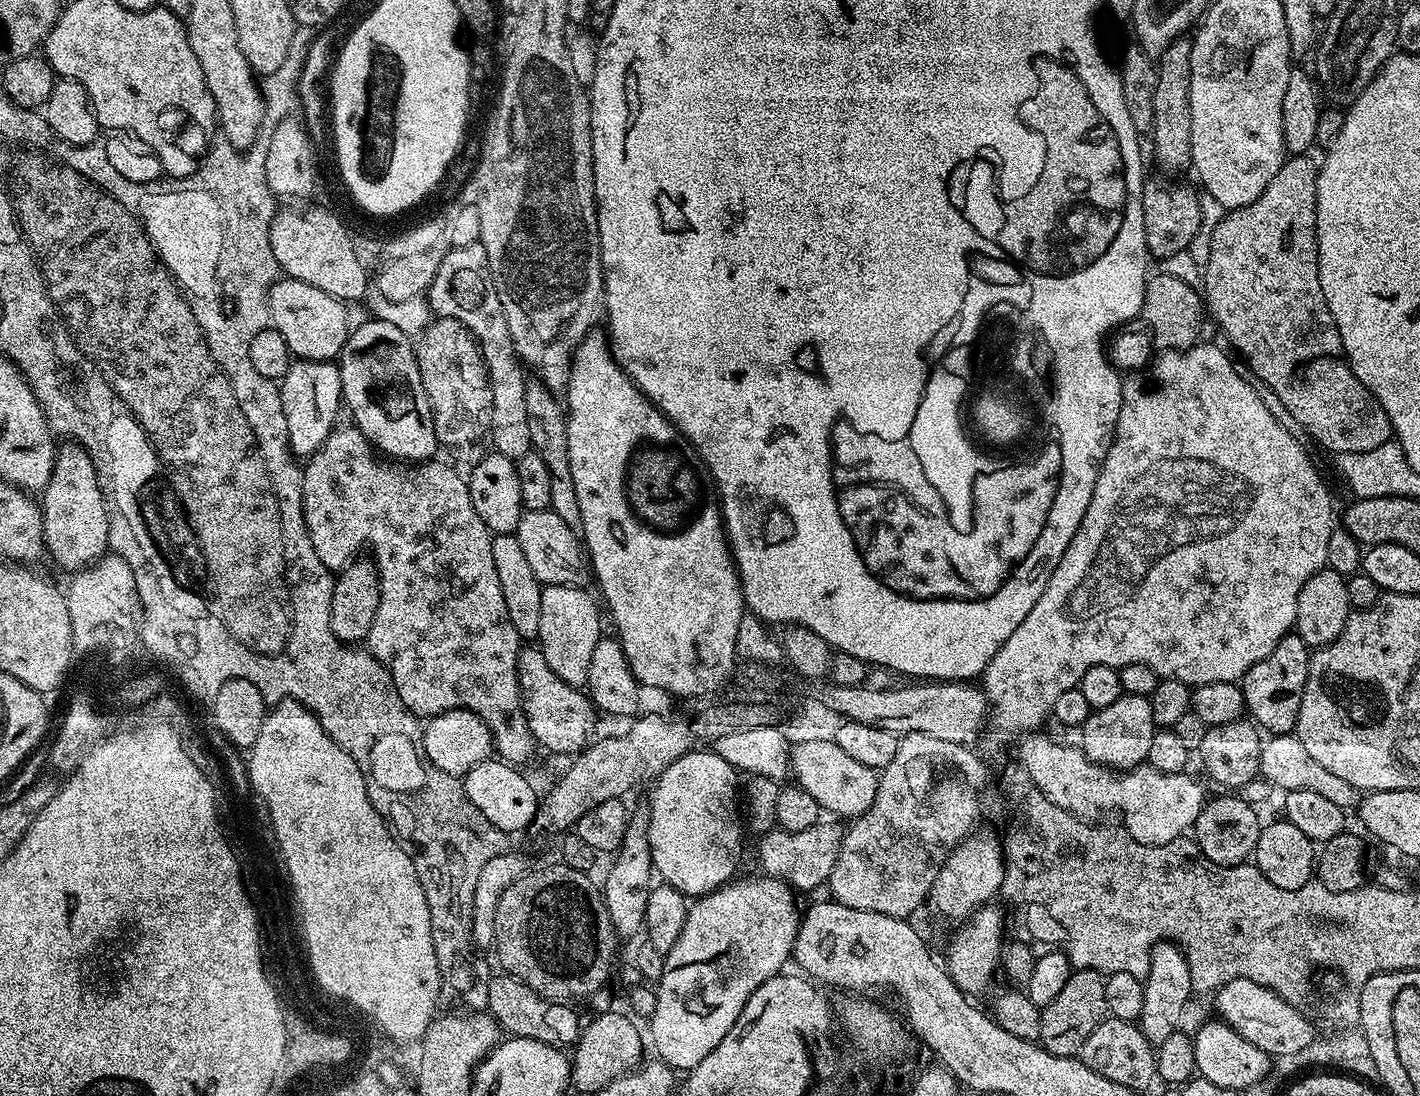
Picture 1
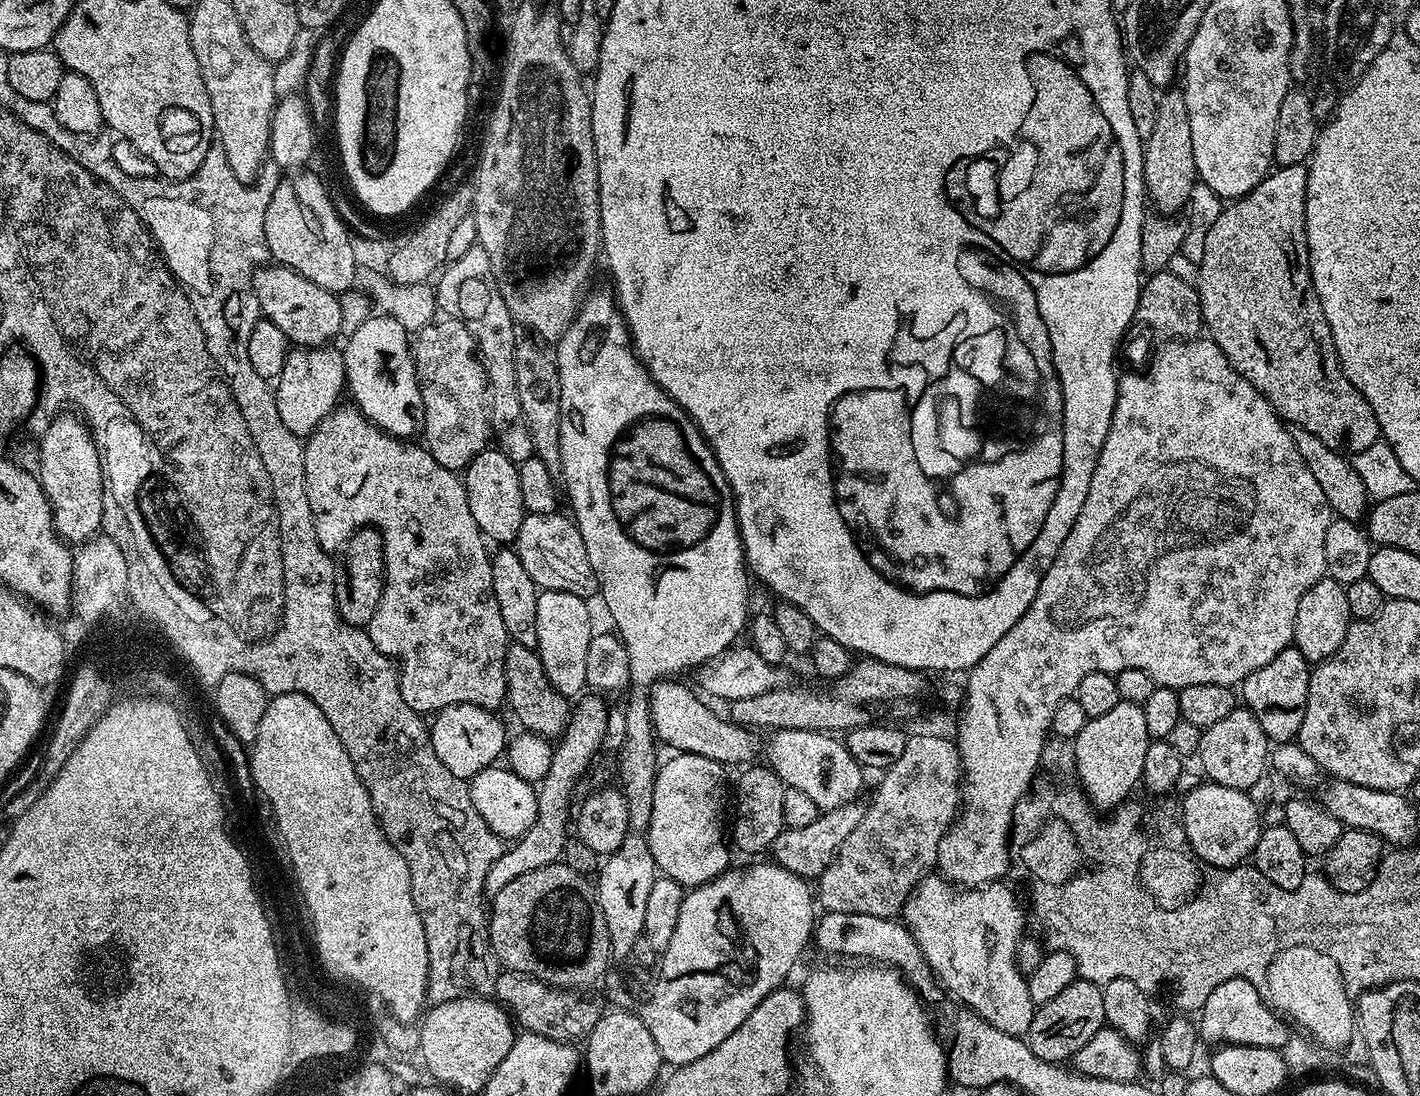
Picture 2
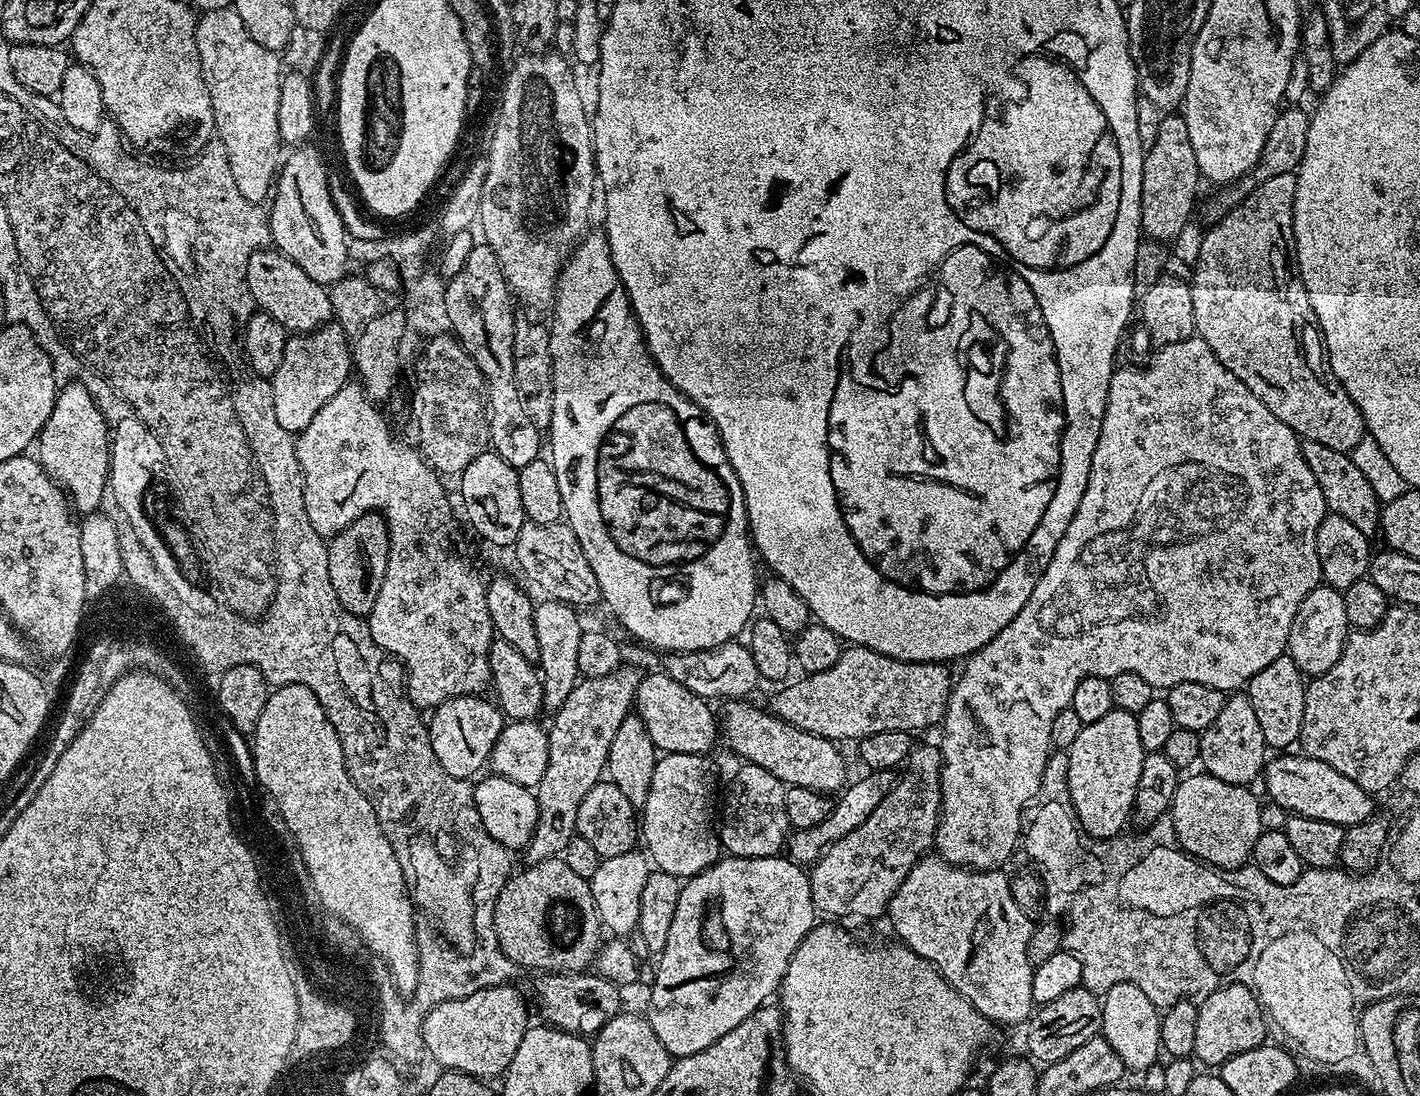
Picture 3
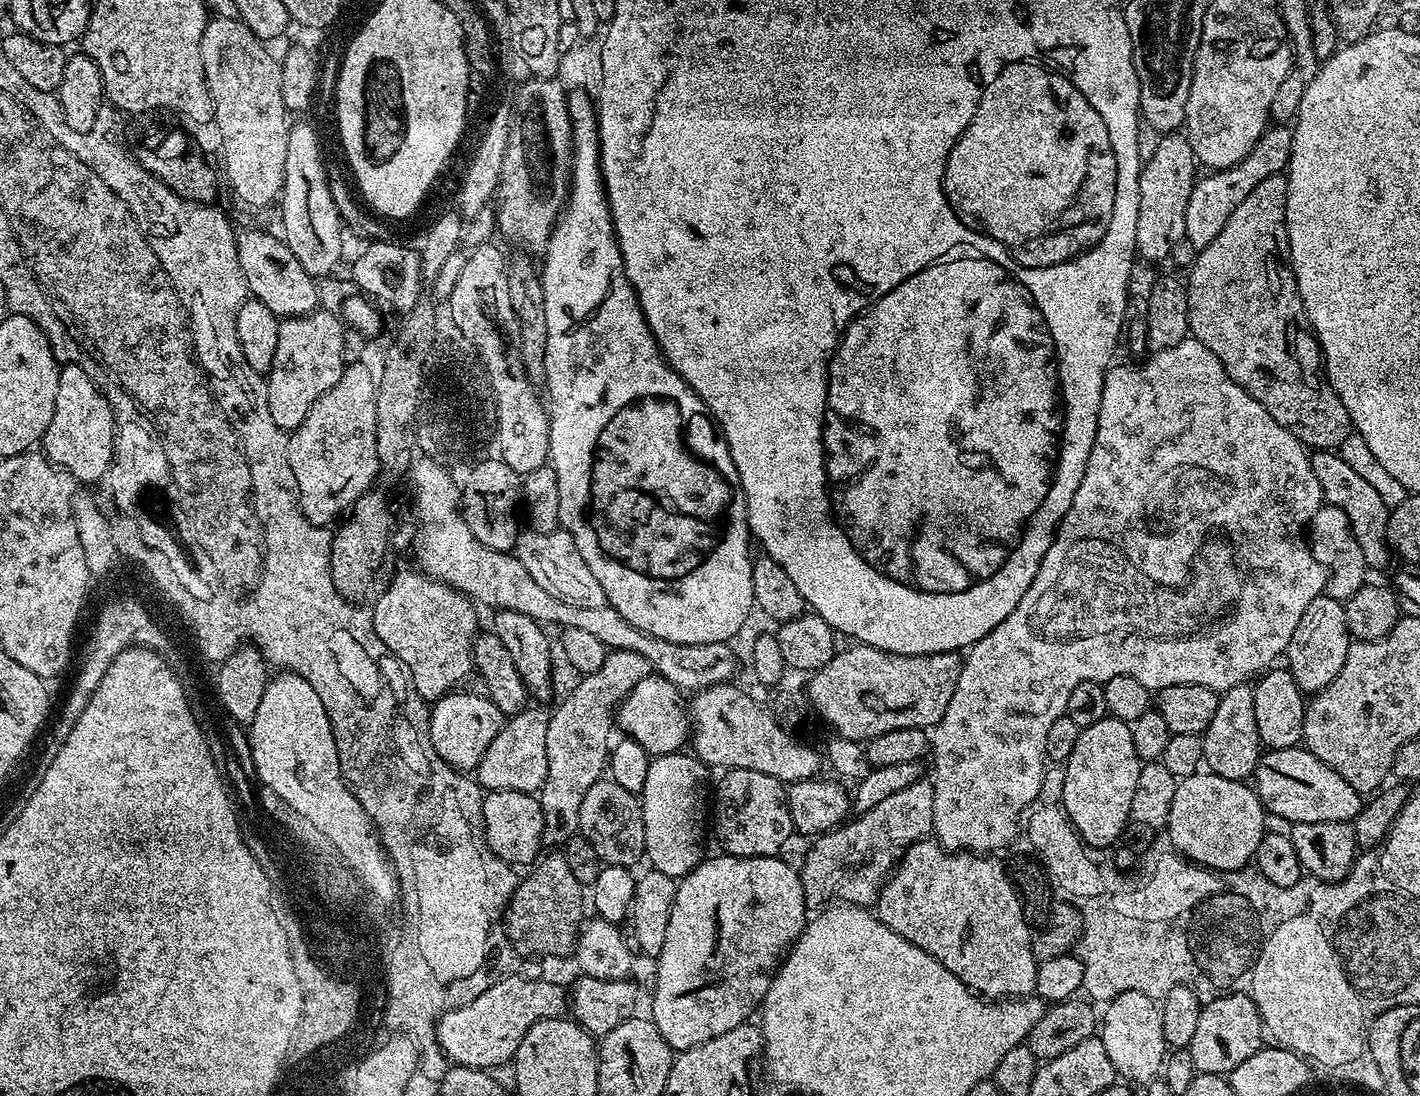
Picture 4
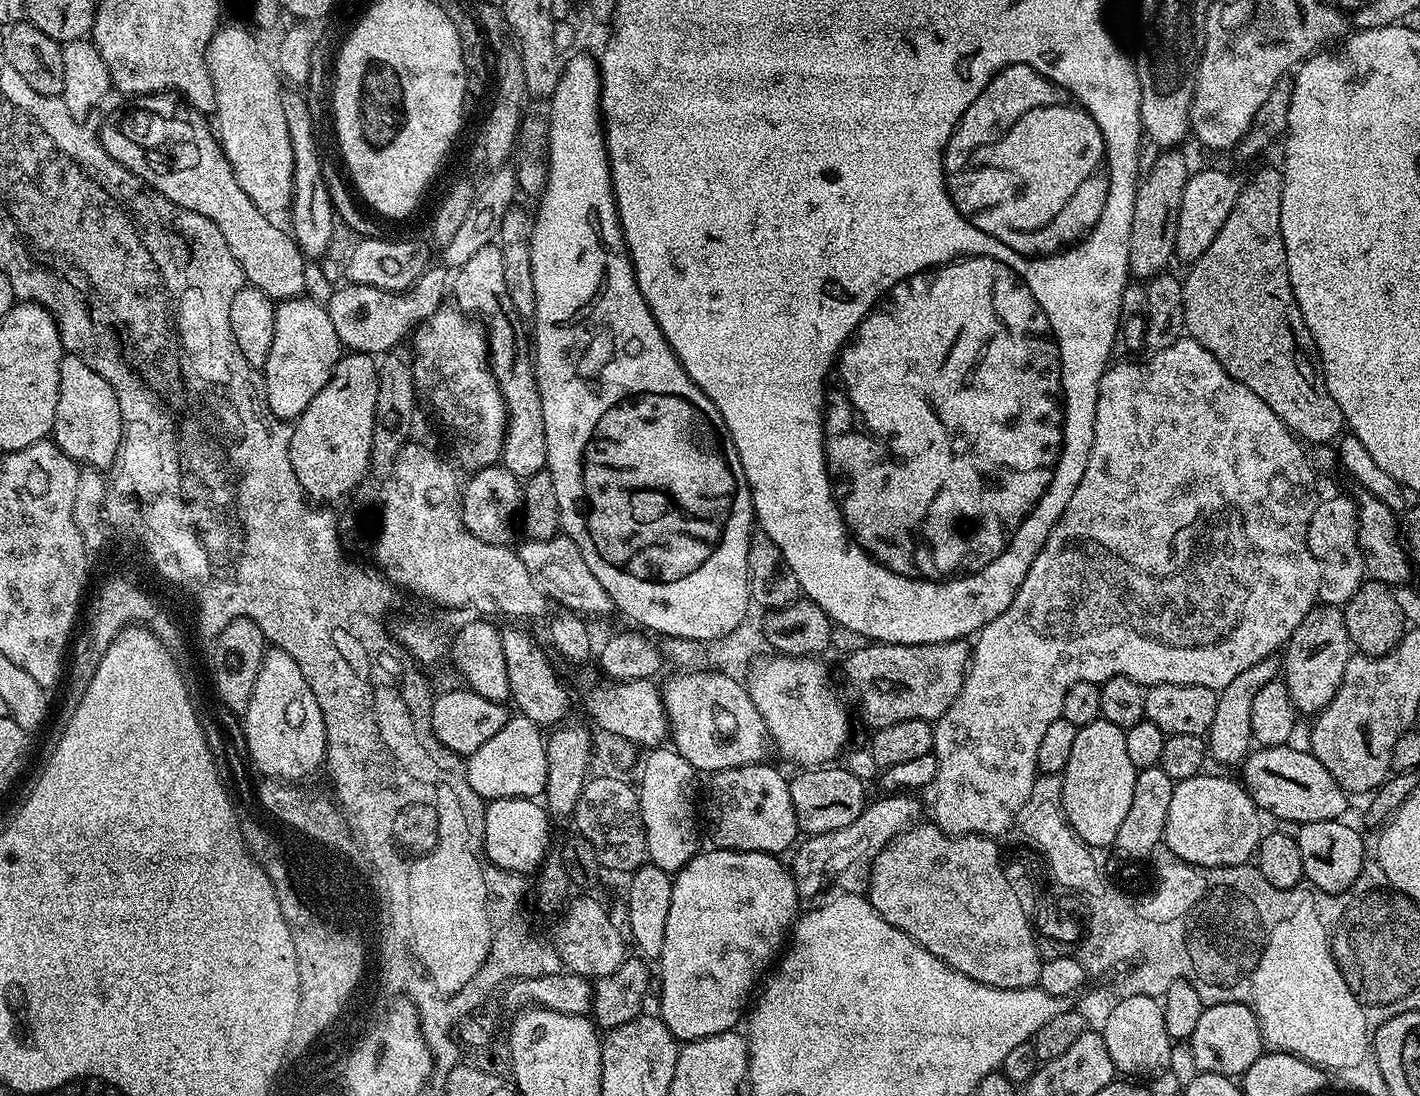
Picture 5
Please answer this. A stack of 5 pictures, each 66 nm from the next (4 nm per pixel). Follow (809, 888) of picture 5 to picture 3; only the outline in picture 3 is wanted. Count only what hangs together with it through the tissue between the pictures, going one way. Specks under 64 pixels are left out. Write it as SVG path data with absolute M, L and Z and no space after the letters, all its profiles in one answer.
M917 743L890 794L882 798L866 822L825 848L811 865L808 881L817 913L825 912L828 918L861 916L864 920L887 913L888 903L906 874L933 847L940 821L941 786L939 747Z

